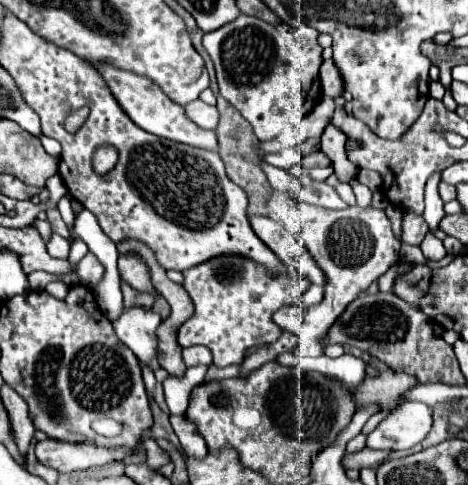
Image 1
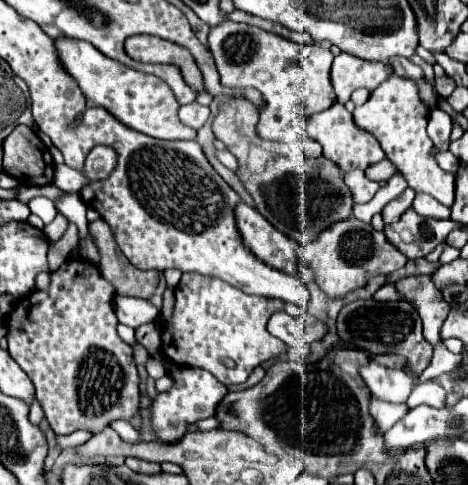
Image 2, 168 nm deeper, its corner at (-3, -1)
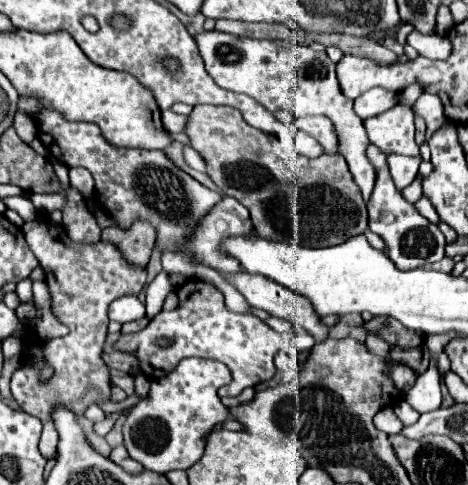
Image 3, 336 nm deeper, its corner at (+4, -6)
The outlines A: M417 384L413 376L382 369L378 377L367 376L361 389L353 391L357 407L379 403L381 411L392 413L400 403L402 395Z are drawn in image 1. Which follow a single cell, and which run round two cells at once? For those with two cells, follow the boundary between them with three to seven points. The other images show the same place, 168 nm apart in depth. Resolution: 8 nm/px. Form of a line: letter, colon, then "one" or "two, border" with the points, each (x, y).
A: one

